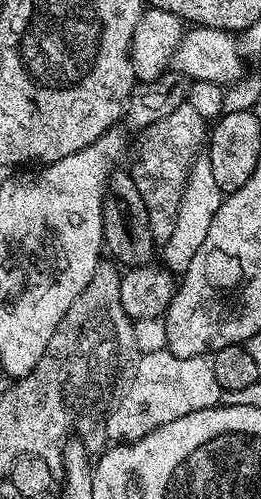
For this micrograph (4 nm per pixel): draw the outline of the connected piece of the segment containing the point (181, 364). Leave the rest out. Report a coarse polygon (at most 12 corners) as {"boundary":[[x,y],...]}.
{"boundary":[[140,357],[106,415],[115,444],[136,442],[220,402],[206,357]]}

